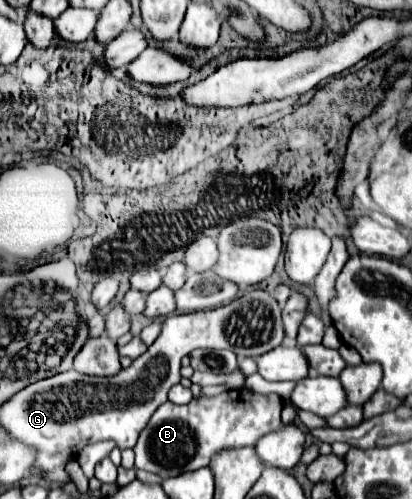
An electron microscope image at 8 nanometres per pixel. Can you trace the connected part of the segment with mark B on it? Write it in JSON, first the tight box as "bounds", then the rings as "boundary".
{"bounds":[133,389,283,481],"boundary":[[[233,389],[215,397],[193,399],[187,405],[173,405],[167,401],[153,413],[133,447],[135,469],[145,469],[165,481],[207,467],[217,453],[255,445],[263,435],[277,431],[281,427],[281,409],[283,401],[279,395],[263,397],[247,389]]]}

